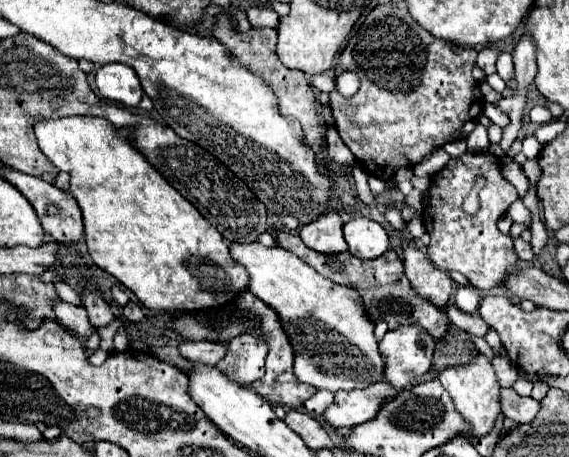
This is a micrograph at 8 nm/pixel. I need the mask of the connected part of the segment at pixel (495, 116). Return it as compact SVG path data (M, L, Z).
M486 103L482 113L484 113L492 123L496 123L496 125L500 125L500 127L506 127L506 125L510 123L508 115L506 115L498 105L494 105L494 103Z

